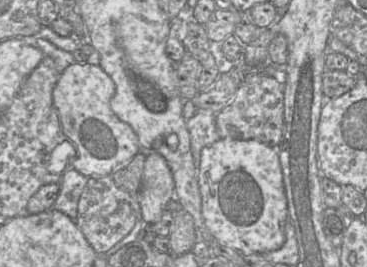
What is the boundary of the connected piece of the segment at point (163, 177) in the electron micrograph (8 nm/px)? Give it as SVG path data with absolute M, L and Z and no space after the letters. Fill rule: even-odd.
M151 152L145 158L139 190L140 217L154 224L160 220L169 202L175 197L175 185L165 158Z

